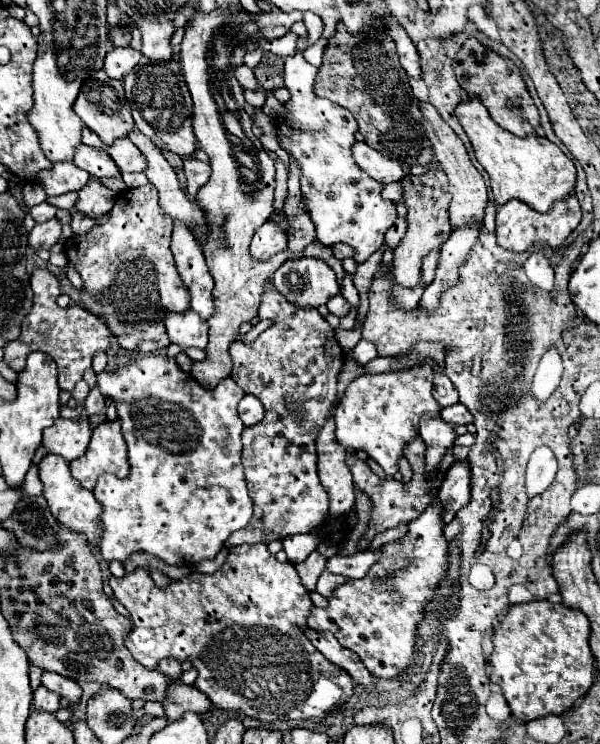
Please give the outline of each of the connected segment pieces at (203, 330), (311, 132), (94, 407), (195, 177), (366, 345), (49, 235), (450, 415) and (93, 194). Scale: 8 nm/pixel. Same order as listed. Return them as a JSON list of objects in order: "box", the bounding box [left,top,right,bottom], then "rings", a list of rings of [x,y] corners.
[{"box":[165,309,207,351],"rings":[[[187,309],[187,313],[167,313],[165,329],[167,329],[171,343],[177,343],[183,351],[189,347],[197,347],[197,349],[207,347],[207,323],[193,309]]]},{"box":[275,13,397,263],"rings":[[[307,13],[303,23],[307,25],[309,37],[299,39],[299,51],[285,59],[285,89],[291,93],[291,99],[285,103],[289,109],[287,115],[275,119],[275,135],[279,147],[285,149],[301,167],[301,193],[317,227],[317,239],[327,247],[337,243],[353,247],[353,259],[363,263],[375,249],[381,247],[385,231],[397,219],[397,209],[391,201],[381,197],[383,183],[369,177],[353,159],[351,149],[357,131],[353,115],[347,109],[313,95],[317,69],[303,59],[303,51],[321,37],[323,21],[315,13]]]},{"box":[85,385,105,415],"rings":[[[97,385],[89,391],[89,395],[87,395],[87,399],[85,399],[85,409],[87,409],[89,415],[101,413],[101,411],[105,409],[105,397],[101,395],[101,391],[99,391]]]},{"box":[183,157,211,199],"rings":[[[193,157],[183,161],[183,169],[187,175],[187,195],[193,199],[195,193],[207,183],[209,175],[211,175],[211,167],[203,161],[197,161]]]},{"box":[353,339,377,365],"rings":[[[361,339],[361,341],[353,347],[353,357],[355,357],[355,361],[359,361],[361,365],[367,365],[369,361],[373,361],[373,359],[377,357],[377,349],[375,349],[375,345],[373,345],[371,341]]]},{"box":[29,219,61,251],"rings":[[[49,219],[33,227],[33,231],[29,233],[29,247],[33,251],[37,251],[39,247],[49,249],[59,241],[59,237],[61,237],[61,223],[57,219]]]},{"box":[441,403,473,425],"rings":[[[461,403],[441,409],[441,417],[451,425],[469,425],[469,423],[473,423],[473,415]]]},{"box":[77,179,117,219],"rings":[[[89,179],[89,183],[79,191],[79,201],[77,201],[77,209],[81,213],[85,213],[91,219],[99,219],[105,213],[111,211],[111,207],[115,205],[115,197],[117,193],[107,189],[99,179]]]}]

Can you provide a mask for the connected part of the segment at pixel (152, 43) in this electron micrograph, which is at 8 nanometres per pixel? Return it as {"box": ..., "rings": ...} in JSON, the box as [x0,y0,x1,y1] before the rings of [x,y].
{"box":[139,19,175,61],"rings":[[[149,19],[141,21],[139,25],[141,31],[141,53],[153,61],[169,61],[173,57],[171,49],[171,37],[175,33],[175,23],[173,19]]]}

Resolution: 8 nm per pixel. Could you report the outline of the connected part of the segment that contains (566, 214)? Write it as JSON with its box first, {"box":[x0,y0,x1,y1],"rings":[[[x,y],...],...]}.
{"box":[495,195,581,253],"rings":[[[567,195],[555,201],[555,205],[551,205],[547,213],[539,213],[519,199],[509,199],[505,205],[497,207],[497,229],[495,229],[497,243],[517,253],[527,251],[533,245],[549,245],[557,249],[569,237],[569,233],[579,225],[579,221],[581,221],[581,207],[575,195]]]}

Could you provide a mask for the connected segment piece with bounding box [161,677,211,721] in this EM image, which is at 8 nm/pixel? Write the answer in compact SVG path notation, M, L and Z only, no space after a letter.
M175 677L175 679L169 679L167 697L165 701L161 701L161 705L165 709L167 719L177 721L185 711L205 715L211 707L211 701L199 689L195 689L195 685L183 685L183 681Z

